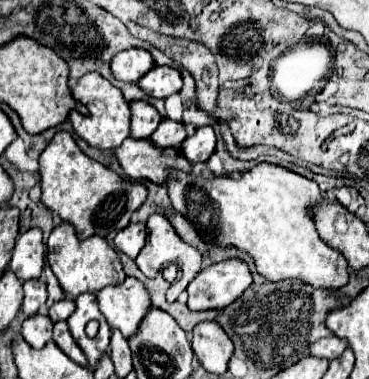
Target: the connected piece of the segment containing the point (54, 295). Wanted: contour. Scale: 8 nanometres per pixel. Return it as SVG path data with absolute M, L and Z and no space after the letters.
M46 267L44 269L44 273L46 273L46 279L48 279L48 301L46 301L46 305L50 307L52 303L56 303L56 301L60 301L60 299L64 299L66 295L64 295L64 291L62 291L62 287L58 285L58 279L54 277L54 273Z

